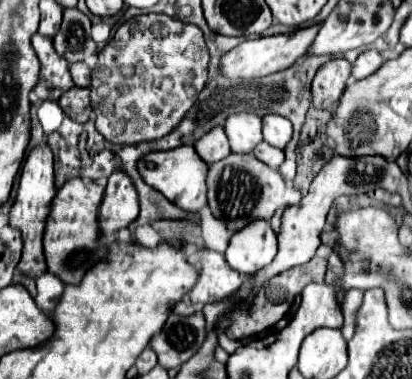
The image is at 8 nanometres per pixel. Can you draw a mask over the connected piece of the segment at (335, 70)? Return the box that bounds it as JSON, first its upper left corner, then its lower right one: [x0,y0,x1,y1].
[313,59,351,109]

